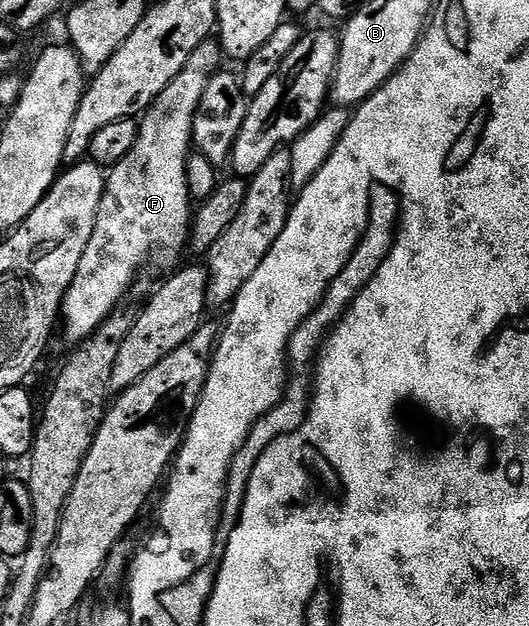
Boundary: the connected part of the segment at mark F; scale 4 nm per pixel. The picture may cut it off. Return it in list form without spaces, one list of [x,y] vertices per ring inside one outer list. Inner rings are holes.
[[[212,38],[203,40],[198,50],[190,54],[178,78],[174,78],[143,113],[138,124],[140,137],[130,154],[107,173],[94,234],[90,234],[90,242],[86,242],[82,262],[78,262],[78,274],[74,274],[74,282],[64,295],[62,332],[64,328],[69,345],[75,346],[90,338],[109,314],[121,307],[123,300],[120,299],[131,290],[136,275],[147,266],[148,259],[152,259],[154,267],[167,270],[181,263],[180,255],[185,255],[188,246],[188,225],[194,211],[186,182],[188,157],[194,148],[192,127],[203,91],[221,67],[220,60],[219,43]]]

